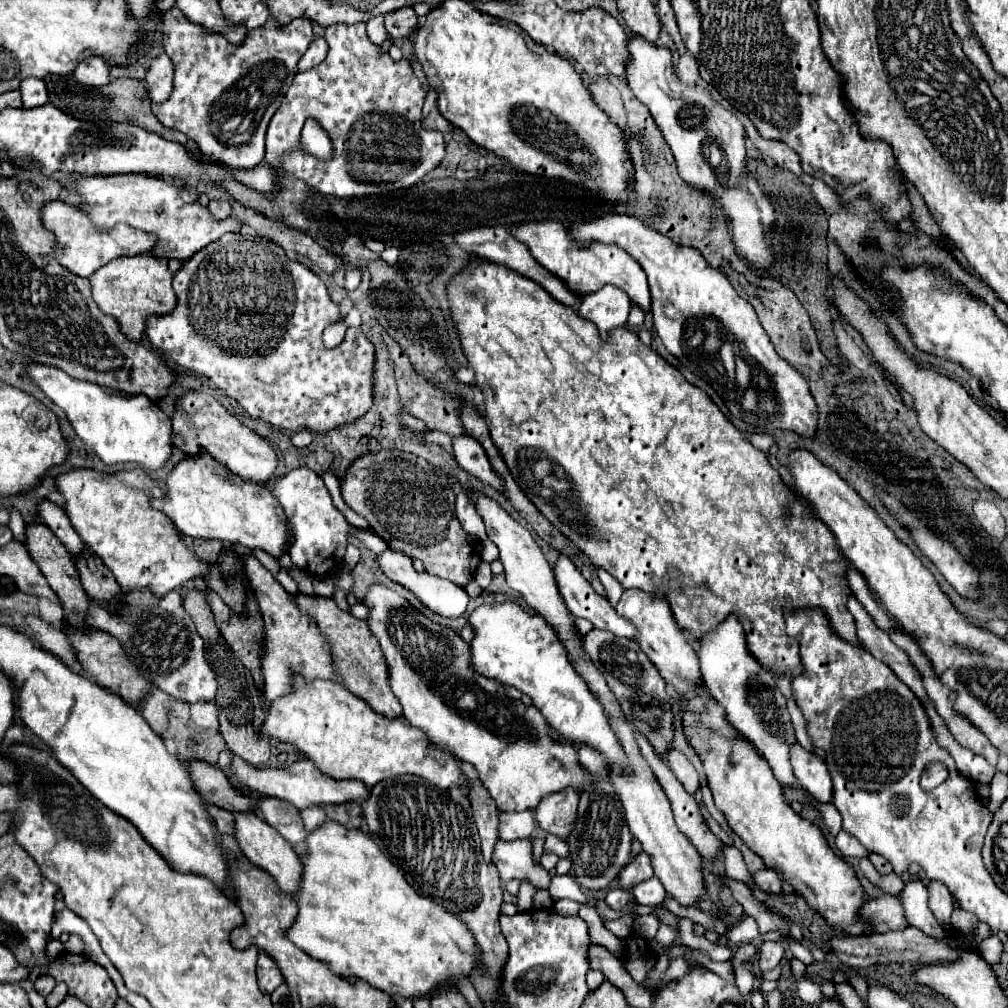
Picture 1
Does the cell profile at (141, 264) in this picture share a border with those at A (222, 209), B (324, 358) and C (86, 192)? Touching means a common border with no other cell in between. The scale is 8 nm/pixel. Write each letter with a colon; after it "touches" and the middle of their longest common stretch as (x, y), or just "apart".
A: apart
B: touches (166, 313)
C: touches (158, 256)

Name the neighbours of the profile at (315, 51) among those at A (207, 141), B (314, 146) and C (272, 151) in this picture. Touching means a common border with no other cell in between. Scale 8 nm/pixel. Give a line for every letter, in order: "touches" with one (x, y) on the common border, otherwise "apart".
A: touches (303, 54)
B: apart
C: touches (322, 61)

